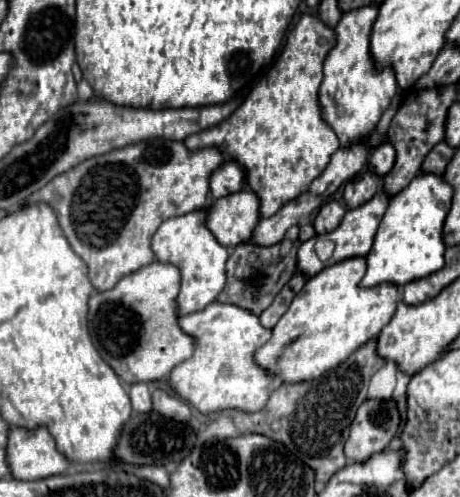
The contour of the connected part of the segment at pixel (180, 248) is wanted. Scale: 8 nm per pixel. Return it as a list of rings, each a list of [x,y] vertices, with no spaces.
[[[205,209],[193,211],[181,217],[167,219],[153,235],[151,249],[155,259],[161,263],[171,263],[181,273],[181,287],[175,299],[177,315],[189,315],[195,311],[205,309],[215,297],[221,293],[225,285],[225,263],[227,263],[227,249],[217,243],[213,233],[205,227]]]

